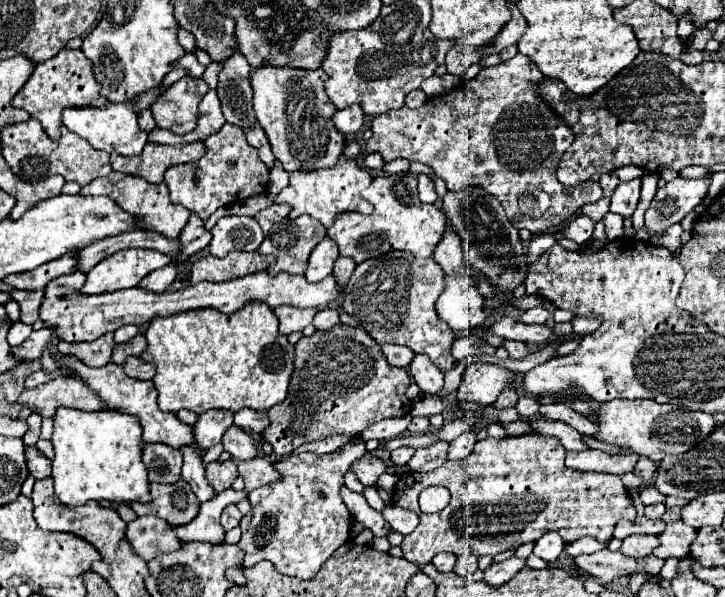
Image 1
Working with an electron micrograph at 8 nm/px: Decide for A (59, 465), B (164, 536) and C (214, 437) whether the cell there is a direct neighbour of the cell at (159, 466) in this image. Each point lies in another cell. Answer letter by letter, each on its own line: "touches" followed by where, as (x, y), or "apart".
A: touches (144, 464)
B: apart
C: apart

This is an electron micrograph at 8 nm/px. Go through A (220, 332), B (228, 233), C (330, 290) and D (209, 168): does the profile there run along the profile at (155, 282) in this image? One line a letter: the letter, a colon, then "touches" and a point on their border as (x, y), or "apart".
A: apart
B: apart
C: touches (151, 290)
D: apart

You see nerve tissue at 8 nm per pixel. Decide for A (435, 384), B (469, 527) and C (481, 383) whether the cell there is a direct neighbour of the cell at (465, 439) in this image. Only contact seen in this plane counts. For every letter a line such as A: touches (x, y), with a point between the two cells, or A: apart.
A: apart
B: touches (466, 458)
C: apart

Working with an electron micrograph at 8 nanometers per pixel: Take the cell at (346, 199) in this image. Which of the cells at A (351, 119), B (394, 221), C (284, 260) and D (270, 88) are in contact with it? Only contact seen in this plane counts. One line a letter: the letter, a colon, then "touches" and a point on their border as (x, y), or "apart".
A: apart
B: touches (348, 211)
C: touches (311, 216)
D: touches (317, 169)

